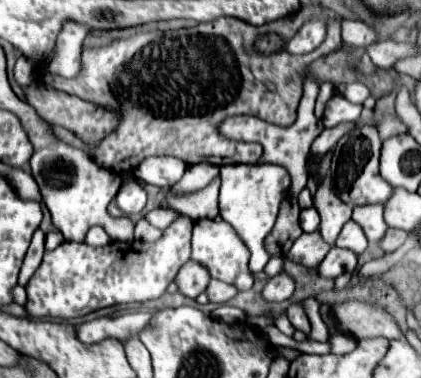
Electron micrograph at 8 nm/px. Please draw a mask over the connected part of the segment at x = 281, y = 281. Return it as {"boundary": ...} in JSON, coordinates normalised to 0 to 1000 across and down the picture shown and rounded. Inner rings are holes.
{"boundary":[[[677,720],[648,730],[629,762],[625,762],[625,794],[634,804],[658,804],[672,794],[686,794],[701,772],[701,746],[691,746],[691,735],[682,735]]]}

